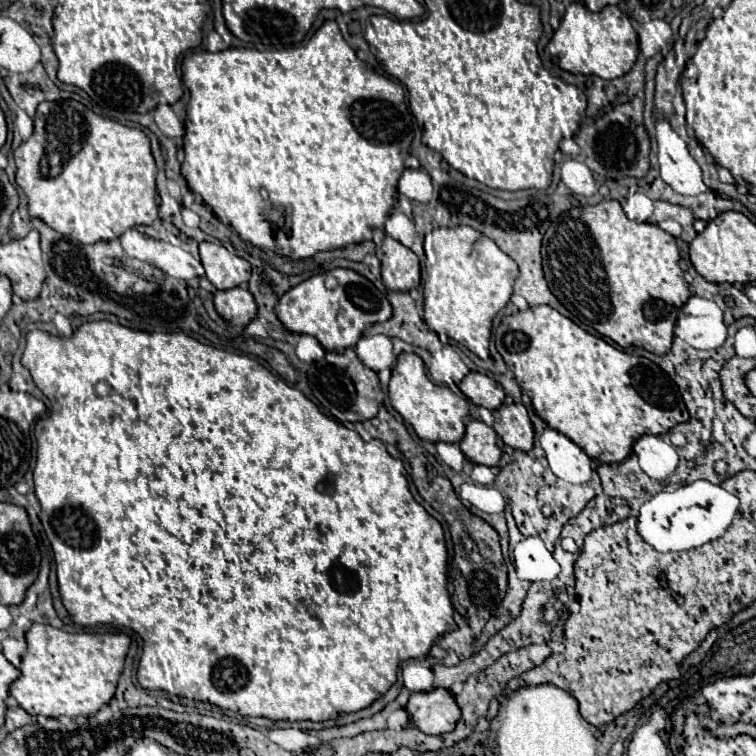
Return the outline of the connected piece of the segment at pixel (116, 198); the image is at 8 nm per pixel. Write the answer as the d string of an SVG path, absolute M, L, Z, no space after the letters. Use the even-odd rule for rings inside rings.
M76 100L42 102L36 110L34 134L14 150L14 160L16 184L28 198L30 216L44 220L56 232L72 236L82 244L112 240L128 228L152 224L158 218L156 162L148 136L140 128L102 118Z

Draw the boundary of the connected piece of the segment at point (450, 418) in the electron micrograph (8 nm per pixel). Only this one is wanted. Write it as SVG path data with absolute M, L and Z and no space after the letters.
M412 352L400 354L392 370L390 404L394 406L394 410L402 414L406 422L412 424L414 432L422 440L430 440L434 444L436 442L460 442L464 436L464 428L466 428L464 422L470 412L468 400L462 396L456 396L452 390L444 386L436 386L434 382L430 382L430 378L426 376L422 358Z

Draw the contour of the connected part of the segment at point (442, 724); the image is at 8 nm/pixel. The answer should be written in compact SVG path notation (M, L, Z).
M434 688L430 692L414 692L406 704L406 710L422 732L444 734L452 732L462 716L454 696L446 688Z

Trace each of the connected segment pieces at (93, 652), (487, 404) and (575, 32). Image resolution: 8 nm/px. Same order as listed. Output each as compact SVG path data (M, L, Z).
M32 624L26 632L28 650L22 656L20 678L12 682L10 694L28 714L58 716L92 716L114 696L130 638L118 634L70 634L46 624Z
M470 372L462 380L460 390L476 406L484 406L488 410L496 410L504 402L504 390L502 390L502 386L494 378L486 376L486 374L480 374L480 372Z
M572 2L566 8L566 14L560 22L560 28L554 32L546 50L562 70L568 70L572 74L586 74L586 76L594 74L594 76L600 76L600 78L606 78L606 80L614 80L614 78L620 78L626 72L630 72L630 68L634 66L634 62L638 58L638 52L640 52L636 30L632 28L630 18L618 6L606 6L600 12L590 12L590 10L584 8L582 2Z

